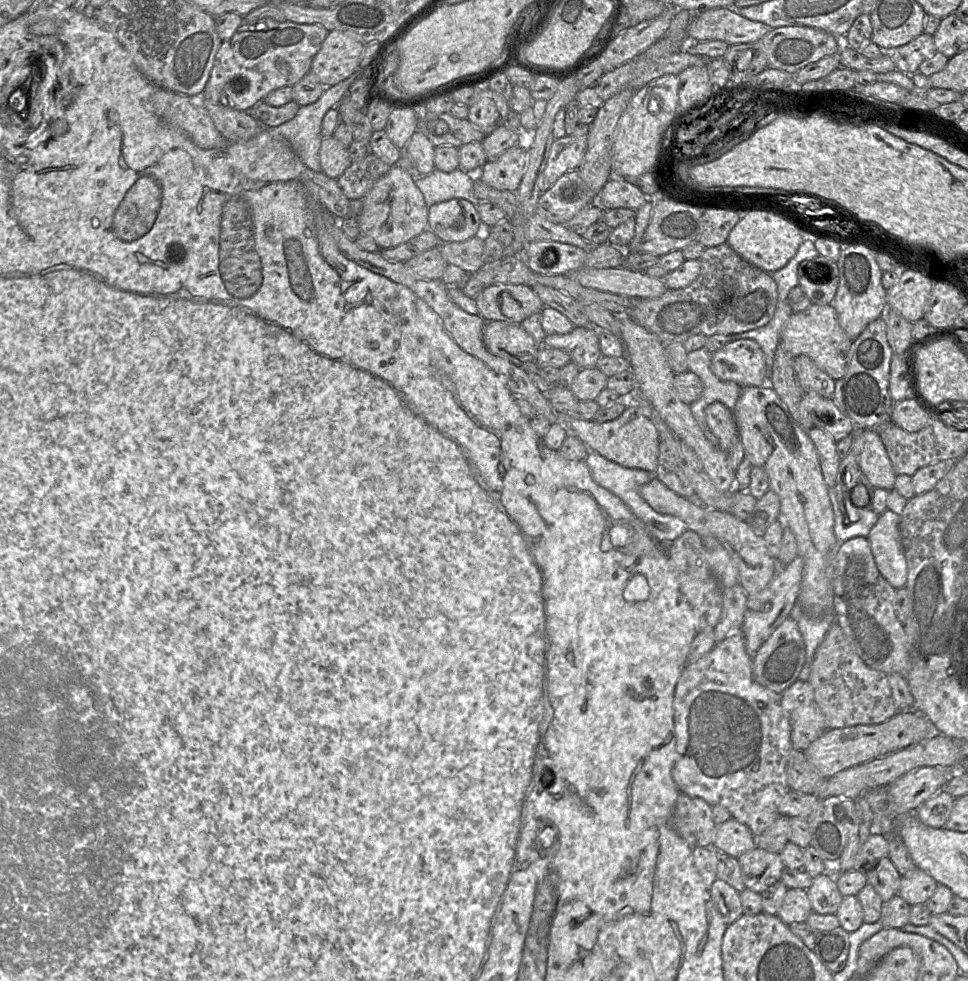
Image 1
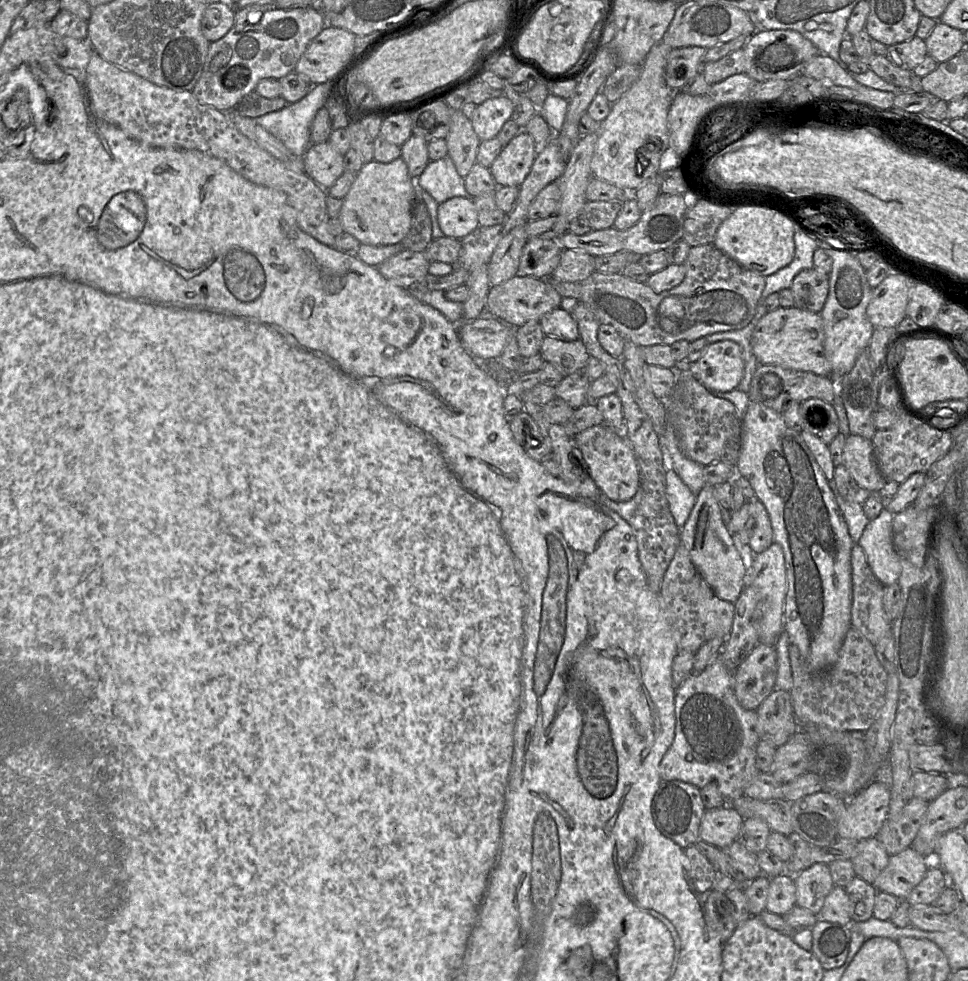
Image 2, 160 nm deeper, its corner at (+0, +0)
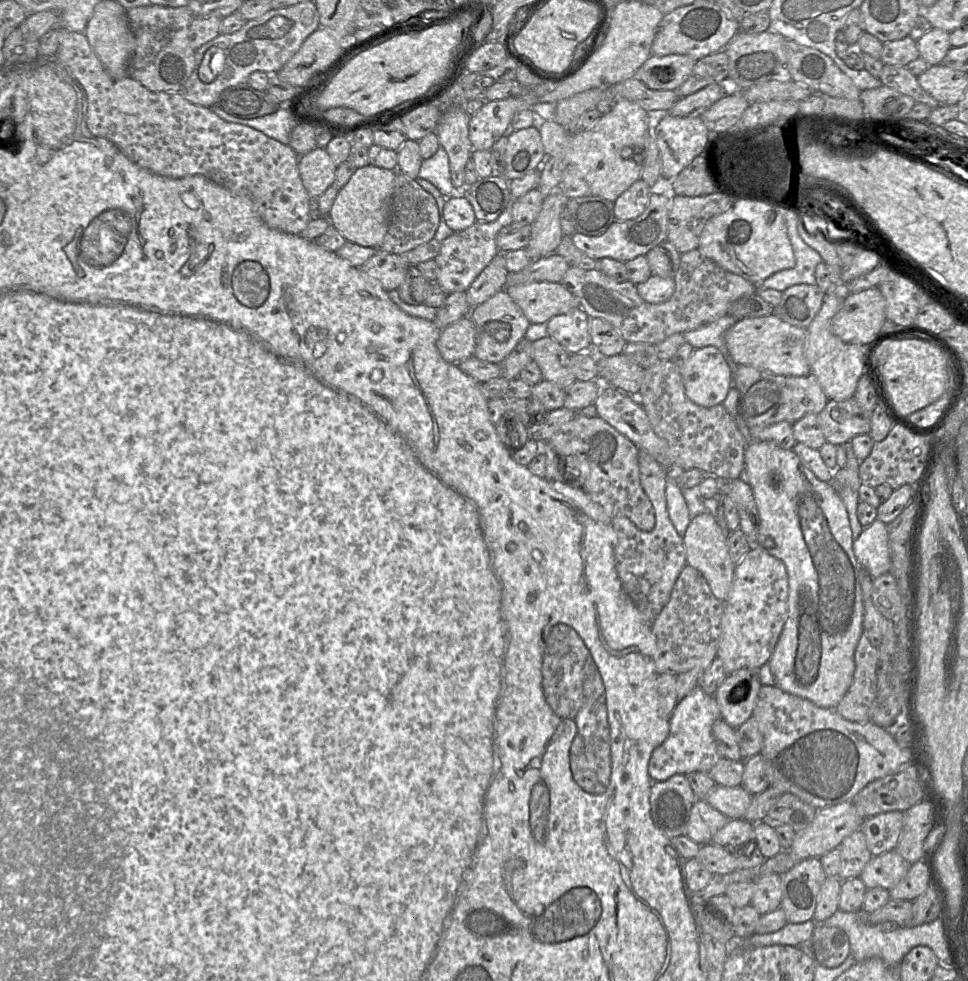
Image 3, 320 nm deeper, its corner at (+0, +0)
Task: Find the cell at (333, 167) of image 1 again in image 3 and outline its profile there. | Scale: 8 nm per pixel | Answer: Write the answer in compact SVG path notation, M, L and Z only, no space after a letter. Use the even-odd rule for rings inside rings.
M315 147L298 158L300 178L312 198L318 198L333 184L336 168L325 148Z

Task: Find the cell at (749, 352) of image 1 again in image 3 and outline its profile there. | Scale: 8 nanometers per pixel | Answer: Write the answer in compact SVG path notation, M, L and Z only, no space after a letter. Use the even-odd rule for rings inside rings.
M714 346L695 349L680 373L686 396L702 407L722 404L733 385L733 368Z

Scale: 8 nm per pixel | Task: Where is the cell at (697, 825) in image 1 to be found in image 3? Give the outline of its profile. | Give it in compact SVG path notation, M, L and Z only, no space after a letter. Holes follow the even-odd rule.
M675 774L665 781L653 781L650 813L655 826L670 840L685 835L696 796L687 777Z

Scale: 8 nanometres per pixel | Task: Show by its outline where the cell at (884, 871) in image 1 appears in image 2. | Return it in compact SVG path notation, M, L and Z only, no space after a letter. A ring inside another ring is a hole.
M876 837L860 840L856 854L851 859L856 877L873 884L879 874L886 868L890 855Z

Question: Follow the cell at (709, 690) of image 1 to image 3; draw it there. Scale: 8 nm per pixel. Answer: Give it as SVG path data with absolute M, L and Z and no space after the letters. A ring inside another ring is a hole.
M699 686L679 700L669 719L669 734L664 742L653 750L648 763L652 783L665 781L675 774L709 773L721 758L712 735L712 725L718 719L721 719L721 714L716 700Z

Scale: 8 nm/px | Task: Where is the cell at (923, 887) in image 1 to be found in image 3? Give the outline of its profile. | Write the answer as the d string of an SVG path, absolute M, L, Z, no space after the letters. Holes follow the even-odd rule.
M892 850L873 856L859 878L867 890L872 888L890 890L905 877L910 865L899 853Z

